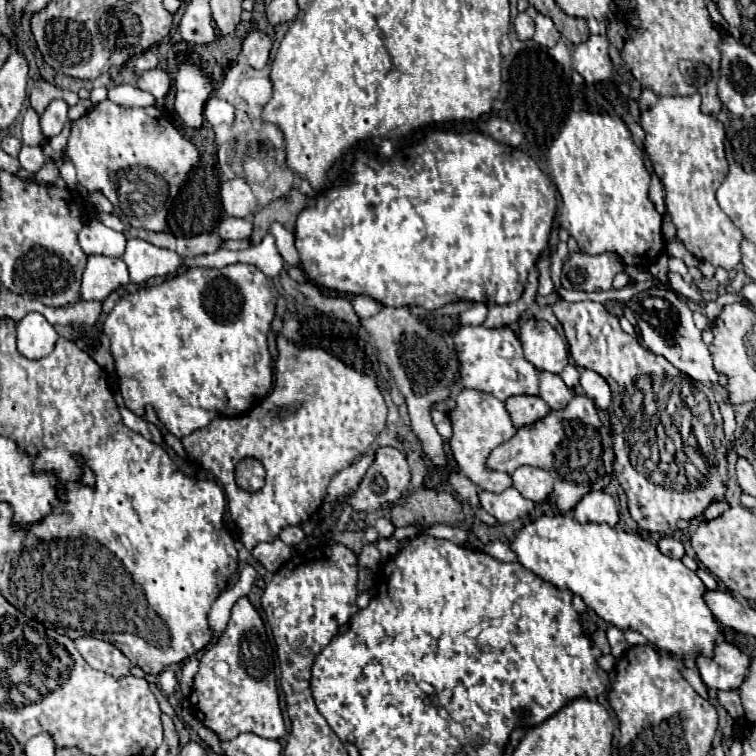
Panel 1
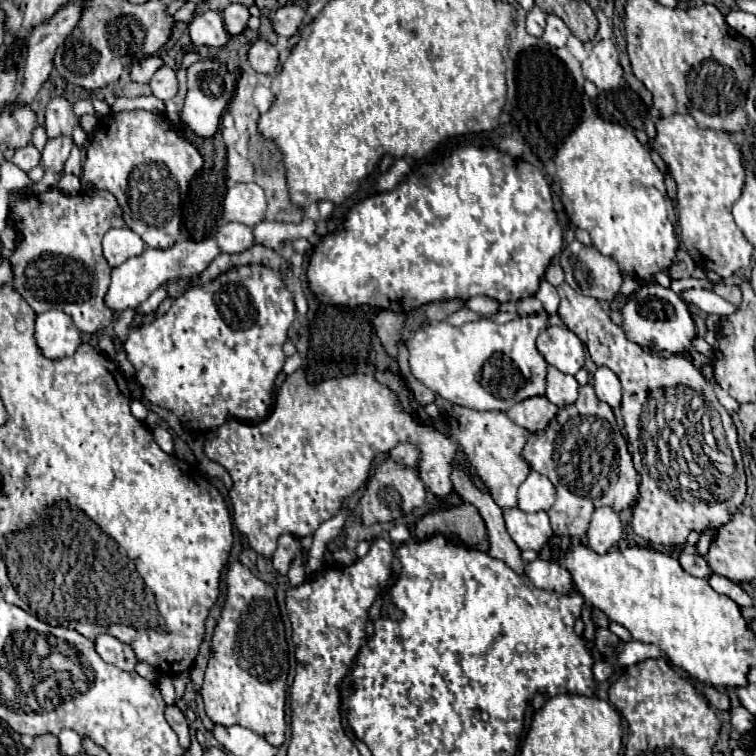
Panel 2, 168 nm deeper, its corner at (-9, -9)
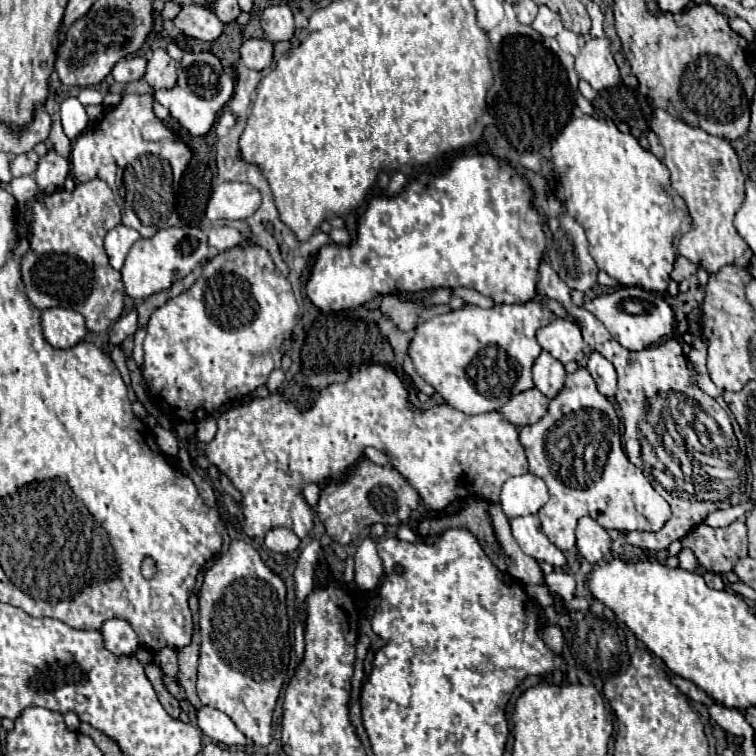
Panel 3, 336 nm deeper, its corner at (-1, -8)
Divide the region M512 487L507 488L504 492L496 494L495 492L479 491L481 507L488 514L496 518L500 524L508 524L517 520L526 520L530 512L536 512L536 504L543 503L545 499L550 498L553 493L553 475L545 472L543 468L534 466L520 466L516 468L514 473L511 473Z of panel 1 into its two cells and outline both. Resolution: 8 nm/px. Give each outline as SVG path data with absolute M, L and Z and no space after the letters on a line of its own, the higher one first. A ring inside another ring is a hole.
M520 466L511 473L512 487L520 492L522 497L534 503L543 503L553 493L553 475L543 468Z
M510 487L504 492L479 491L481 507L488 514L496 518L500 524L508 524L517 520L526 520L530 512L536 512L536 503L522 497L520 492Z

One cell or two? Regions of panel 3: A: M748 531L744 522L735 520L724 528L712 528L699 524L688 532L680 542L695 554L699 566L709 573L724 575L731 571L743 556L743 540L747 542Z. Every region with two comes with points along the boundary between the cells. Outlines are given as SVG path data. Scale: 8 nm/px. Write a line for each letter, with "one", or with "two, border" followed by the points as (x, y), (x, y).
A: one

